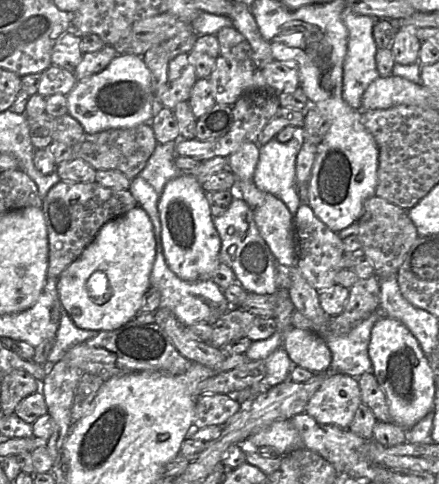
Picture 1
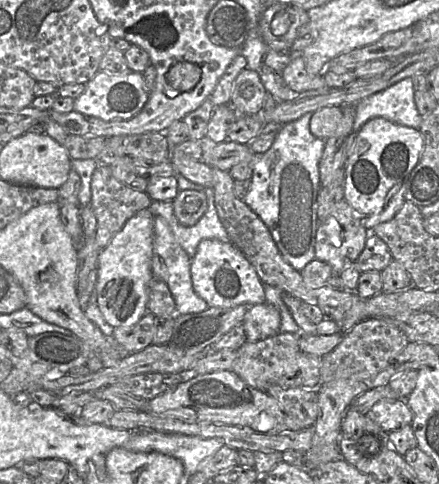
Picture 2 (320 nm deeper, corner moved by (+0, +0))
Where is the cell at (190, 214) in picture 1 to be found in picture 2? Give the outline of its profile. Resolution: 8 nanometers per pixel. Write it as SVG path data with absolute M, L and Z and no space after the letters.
M202 240L191 258L190 273L194 291L209 307L229 308L266 302L264 284L247 258L231 242Z

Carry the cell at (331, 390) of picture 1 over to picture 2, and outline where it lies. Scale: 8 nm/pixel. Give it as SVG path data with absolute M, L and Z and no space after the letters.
M405 399L378 401L366 412L366 416L386 432L411 425L413 420L413 413Z

